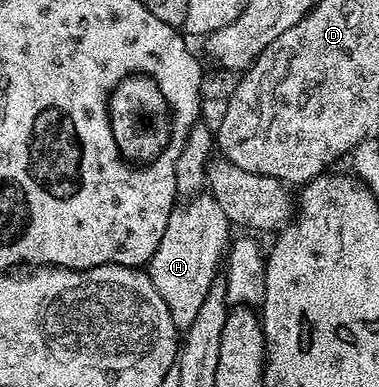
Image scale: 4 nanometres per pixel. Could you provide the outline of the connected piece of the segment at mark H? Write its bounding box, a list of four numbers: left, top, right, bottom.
[146,191,230,331]

